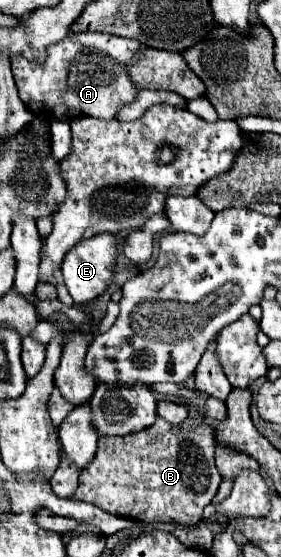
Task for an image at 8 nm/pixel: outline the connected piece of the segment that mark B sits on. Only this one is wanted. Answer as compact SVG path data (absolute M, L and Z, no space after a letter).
M161 417L153 427L125 437L99 437L95 459L79 475L79 487L73 499L93 503L103 511L129 517L141 523L181 523L197 525L203 509L213 501L221 475L215 467L215 435L211 425L199 419L187 419L179 425L165 423Z

